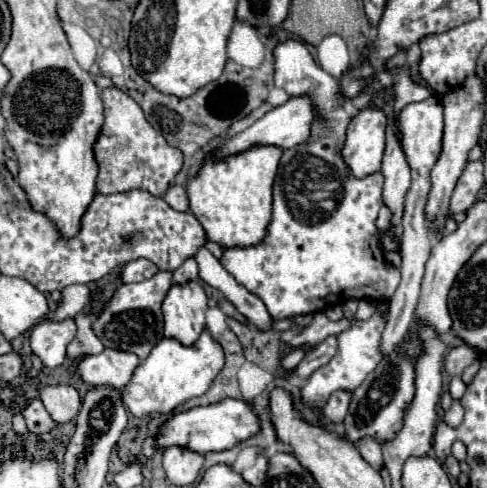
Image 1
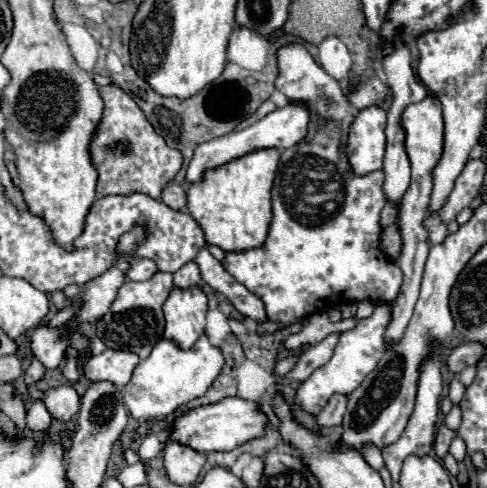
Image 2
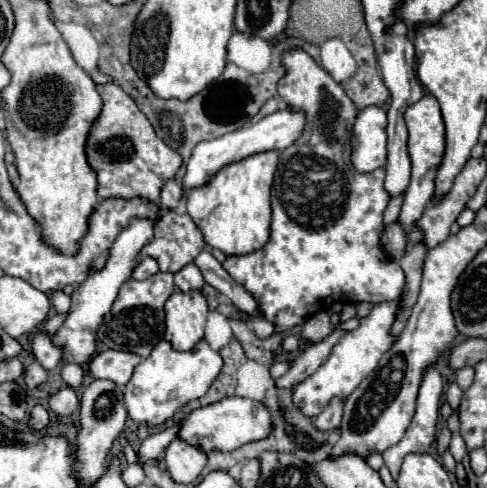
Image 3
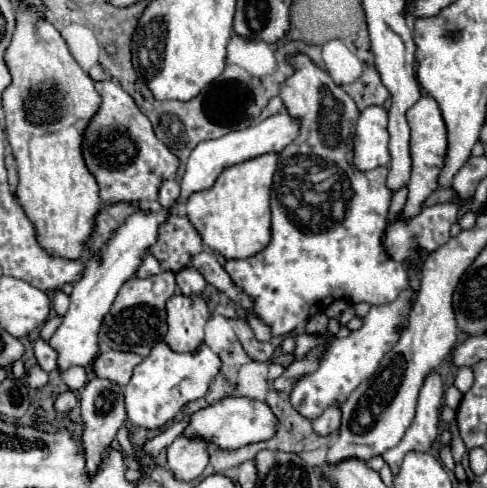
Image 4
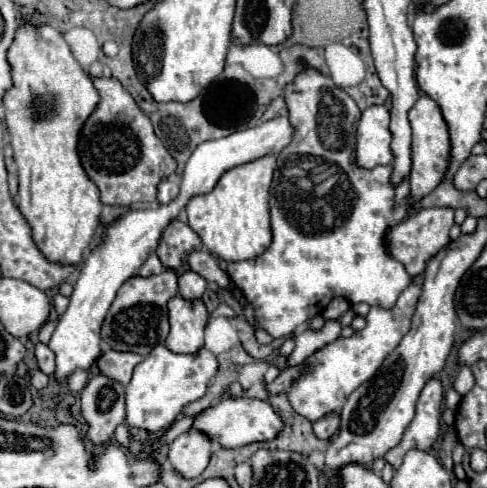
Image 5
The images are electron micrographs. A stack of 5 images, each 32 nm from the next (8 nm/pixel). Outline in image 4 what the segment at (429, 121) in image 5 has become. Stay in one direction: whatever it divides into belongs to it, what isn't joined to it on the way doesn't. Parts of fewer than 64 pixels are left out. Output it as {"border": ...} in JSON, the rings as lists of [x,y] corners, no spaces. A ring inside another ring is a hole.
{"border":[[[424,94],[410,110],[408,110],[408,124],[412,130],[410,138],[410,154],[412,154],[412,178],[408,182],[408,202],[402,212],[402,220],[410,220],[422,210],[424,200],[438,188],[438,176],[444,166],[446,150],[448,150],[448,136],[446,136],[446,124],[442,120],[440,108],[436,100],[428,94]]]}

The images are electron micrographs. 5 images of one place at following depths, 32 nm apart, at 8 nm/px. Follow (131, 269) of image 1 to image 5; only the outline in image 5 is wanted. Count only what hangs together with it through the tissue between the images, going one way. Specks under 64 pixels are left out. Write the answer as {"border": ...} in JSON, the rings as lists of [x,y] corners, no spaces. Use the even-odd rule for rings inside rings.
{"border":[[[150,254],[148,256],[148,260],[142,264],[142,268],[140,268],[140,276],[152,276],[152,274],[160,274],[162,272],[162,262],[160,262],[160,258],[156,256],[156,254]]]}

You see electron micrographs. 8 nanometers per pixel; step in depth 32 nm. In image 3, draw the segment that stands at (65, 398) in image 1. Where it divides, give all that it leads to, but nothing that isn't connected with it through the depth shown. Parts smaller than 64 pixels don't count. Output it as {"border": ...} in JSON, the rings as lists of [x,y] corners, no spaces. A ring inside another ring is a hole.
{"border":[[[64,388],[58,394],[50,396],[50,408],[52,412],[56,412],[58,416],[70,416],[76,408],[78,408],[78,396],[72,388]]]}

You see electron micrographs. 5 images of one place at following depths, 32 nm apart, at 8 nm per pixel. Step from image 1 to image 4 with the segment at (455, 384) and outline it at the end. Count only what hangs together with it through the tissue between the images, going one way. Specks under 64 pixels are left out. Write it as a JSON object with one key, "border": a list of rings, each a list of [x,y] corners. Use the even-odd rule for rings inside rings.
{"border":[[[452,385],[447,389],[447,391],[445,391],[445,405],[453,410],[457,410],[462,397],[463,394],[454,385]]]}

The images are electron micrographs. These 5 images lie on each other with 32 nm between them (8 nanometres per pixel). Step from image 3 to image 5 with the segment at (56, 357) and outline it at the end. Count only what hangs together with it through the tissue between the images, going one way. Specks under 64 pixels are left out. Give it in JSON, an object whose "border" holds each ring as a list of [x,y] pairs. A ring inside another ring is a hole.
{"border":[[[42,342],[36,344],[36,360],[38,360],[38,368],[44,374],[50,376],[54,372],[54,352],[46,344],[42,344]]]}

